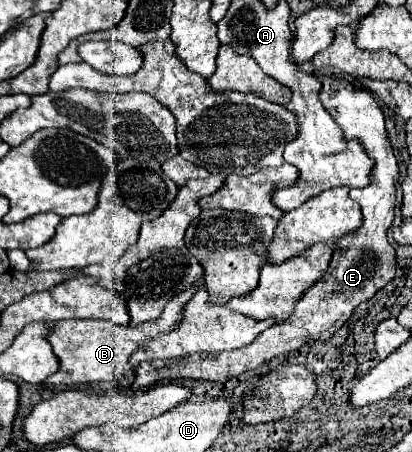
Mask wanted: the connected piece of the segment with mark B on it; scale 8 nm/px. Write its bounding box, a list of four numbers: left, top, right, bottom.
[46,289,196,389]

